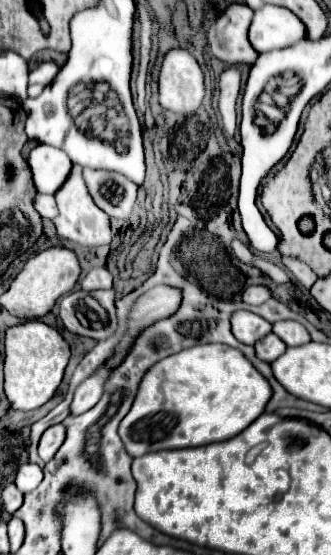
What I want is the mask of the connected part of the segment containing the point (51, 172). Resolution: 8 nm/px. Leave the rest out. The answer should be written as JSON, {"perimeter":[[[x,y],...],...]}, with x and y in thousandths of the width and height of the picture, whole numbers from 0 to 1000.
{"perimeter":[[[148,259],[100,267],[82,292],[100,310],[100,328],[130,350],[166,350],[196,332],[221,303],[202,277]]]}

